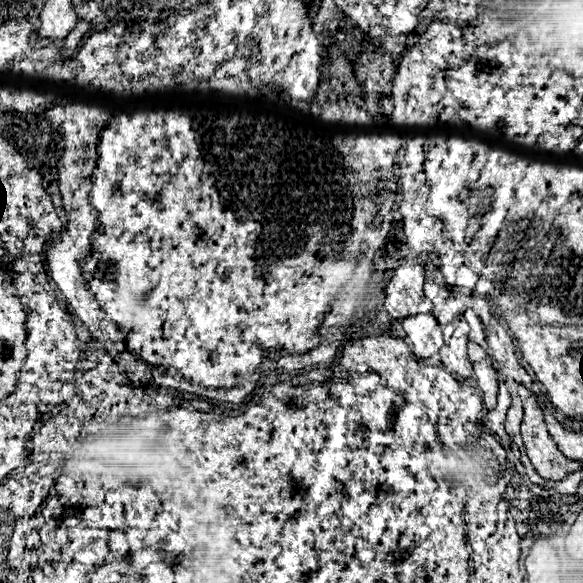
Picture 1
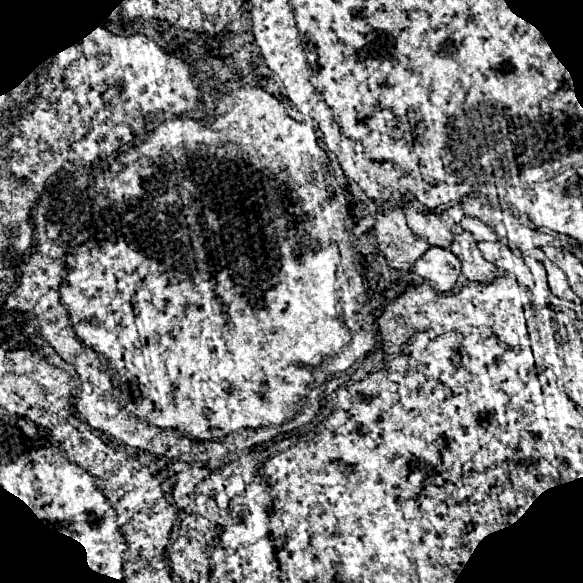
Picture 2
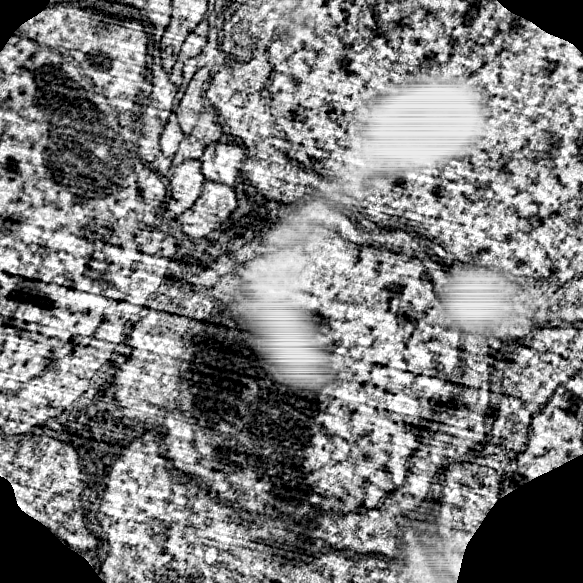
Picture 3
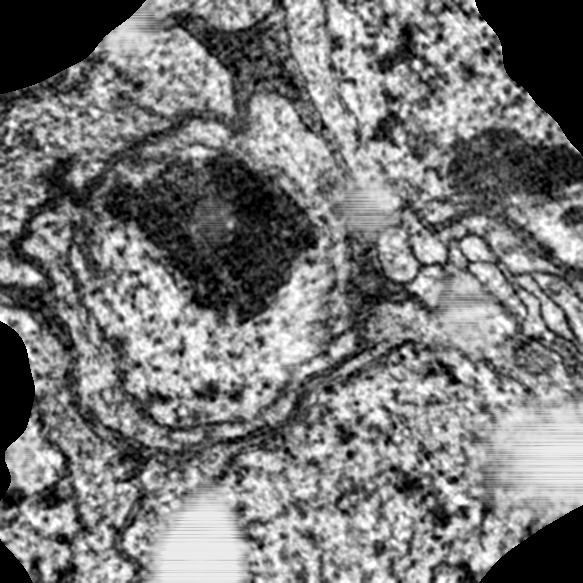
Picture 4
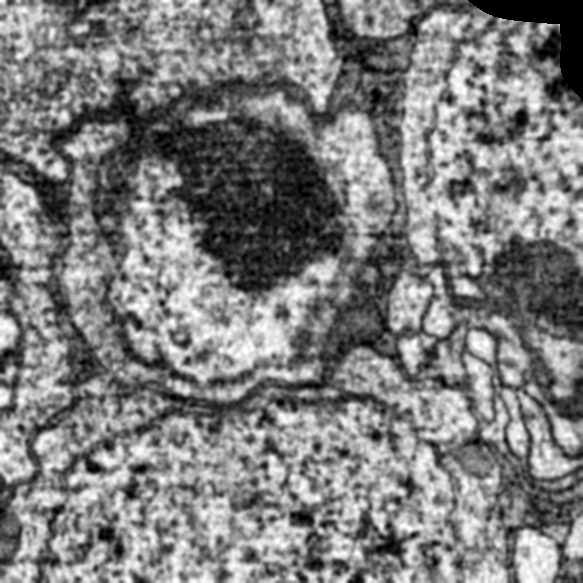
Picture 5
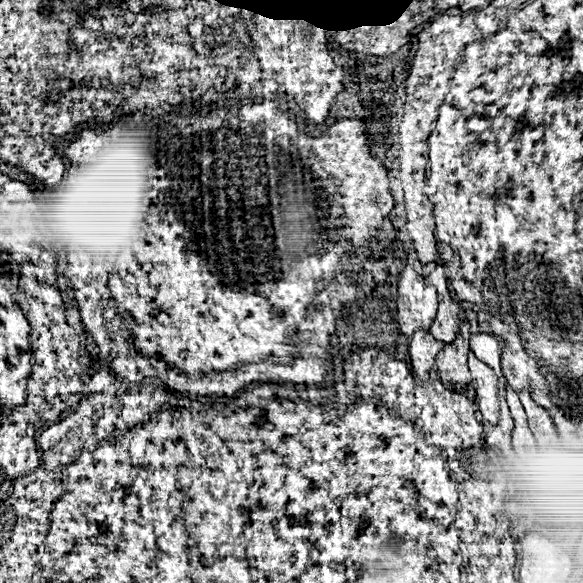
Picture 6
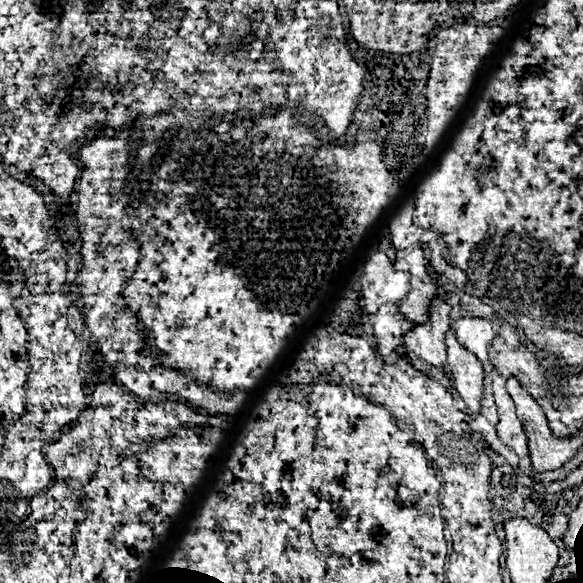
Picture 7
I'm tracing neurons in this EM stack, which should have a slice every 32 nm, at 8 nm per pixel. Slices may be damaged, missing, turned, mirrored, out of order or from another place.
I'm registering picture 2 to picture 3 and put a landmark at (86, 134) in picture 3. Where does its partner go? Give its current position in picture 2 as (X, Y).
(508, 150)

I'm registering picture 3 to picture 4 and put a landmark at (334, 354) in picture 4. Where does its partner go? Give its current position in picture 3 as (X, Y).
(332, 219)

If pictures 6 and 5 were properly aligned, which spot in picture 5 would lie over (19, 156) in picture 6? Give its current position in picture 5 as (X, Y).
(23, 154)

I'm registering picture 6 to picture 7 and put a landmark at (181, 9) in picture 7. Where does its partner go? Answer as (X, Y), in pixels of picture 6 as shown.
(170, 7)

